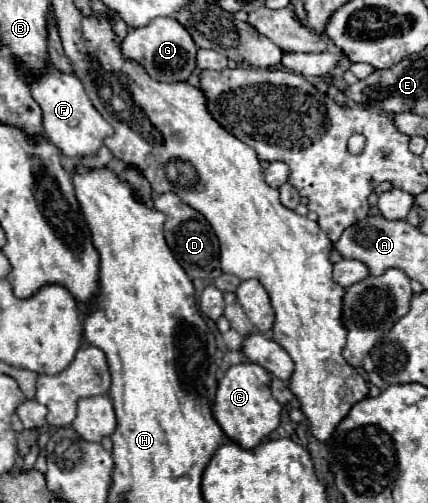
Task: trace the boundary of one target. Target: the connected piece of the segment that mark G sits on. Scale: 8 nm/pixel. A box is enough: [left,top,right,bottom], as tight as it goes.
[122,18,198,82]

